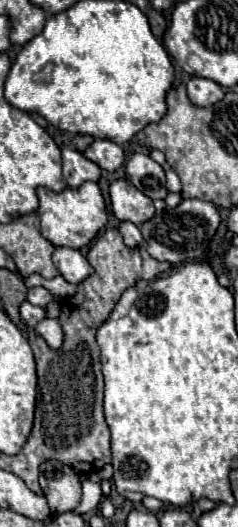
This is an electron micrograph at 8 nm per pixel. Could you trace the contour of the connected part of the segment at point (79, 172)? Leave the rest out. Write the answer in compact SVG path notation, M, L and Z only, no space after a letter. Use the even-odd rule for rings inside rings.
M62 146L62 170L70 188L78 188L88 180L98 182L100 178L100 168L70 146Z

